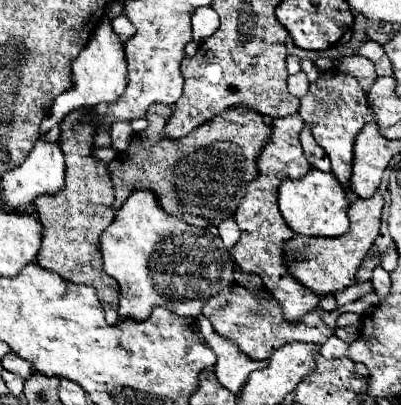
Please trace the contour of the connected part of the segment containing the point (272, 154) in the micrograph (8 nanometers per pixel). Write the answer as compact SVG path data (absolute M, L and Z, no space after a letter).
M287 115L281 119L271 121L271 137L263 151L257 157L257 169L259 177L255 177L247 185L247 193L243 201L239 201L237 211L233 213L235 223L241 229L241 237L233 247L233 259L245 273L257 273L267 287L267 291L281 303L285 319L287 321L297 321L305 313L317 309L319 297L311 293L311 289L299 285L291 273L287 273L285 267L285 243L289 241L291 235L295 235L291 229L287 229L287 223L283 221L279 209L277 209L277 189L279 183L287 177L303 177L311 165L303 155L303 149L299 145L299 117L297 115Z

